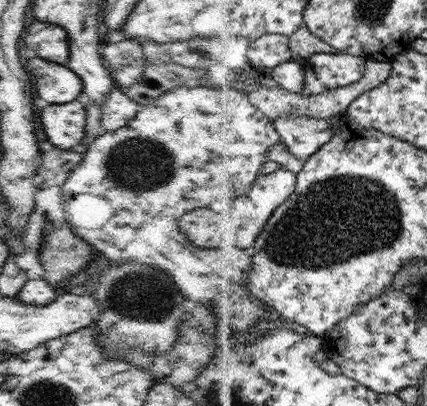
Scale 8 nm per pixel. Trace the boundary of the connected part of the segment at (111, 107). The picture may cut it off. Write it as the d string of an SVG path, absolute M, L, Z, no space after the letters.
M113 88L101 104L100 124L106 132L128 124L139 111L140 104L129 98L120 88Z

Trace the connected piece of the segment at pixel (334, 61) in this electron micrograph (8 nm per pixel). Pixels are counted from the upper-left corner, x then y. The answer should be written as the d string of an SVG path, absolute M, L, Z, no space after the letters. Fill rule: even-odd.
M316 53L303 62L307 71L304 95L319 95L329 90L359 83L367 73L368 60L350 53Z

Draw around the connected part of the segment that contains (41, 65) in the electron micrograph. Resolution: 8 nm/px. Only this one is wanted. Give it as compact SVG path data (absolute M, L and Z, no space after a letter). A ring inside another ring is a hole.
M37 56L29 60L26 68L43 104L66 104L82 97L82 79L67 65Z

